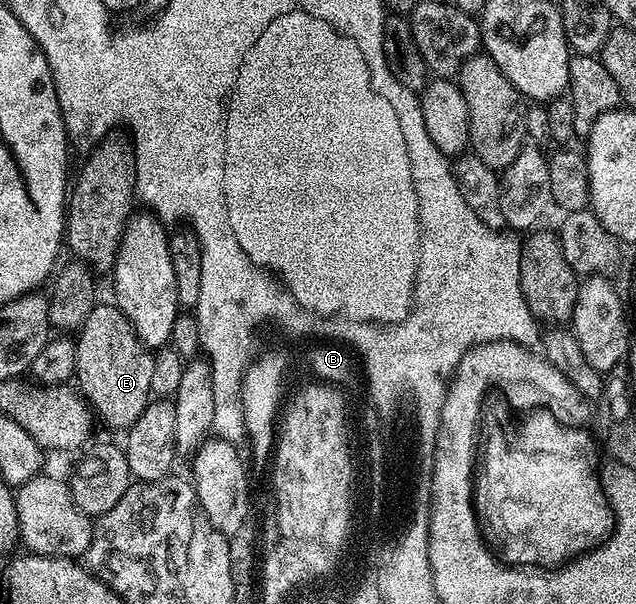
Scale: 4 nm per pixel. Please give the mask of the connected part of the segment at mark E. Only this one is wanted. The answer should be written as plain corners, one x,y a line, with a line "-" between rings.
97,304
85,316
85,324
79,327
75,342
74,381
102,425
104,422
109,429
120,432
131,429
137,416
152,401
154,363
152,351
144,346
118,306

